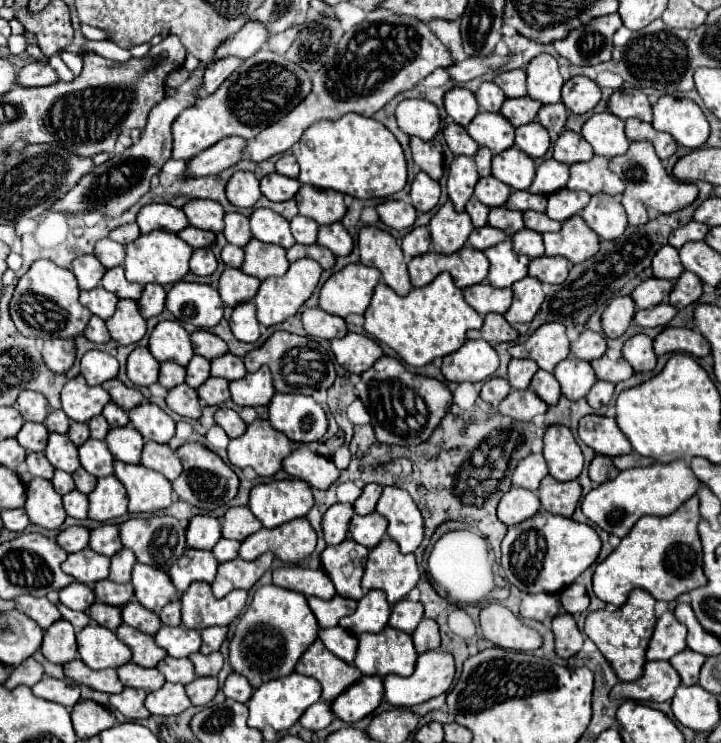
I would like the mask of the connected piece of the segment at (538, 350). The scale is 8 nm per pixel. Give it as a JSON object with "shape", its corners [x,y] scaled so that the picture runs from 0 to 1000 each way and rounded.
{"shape":[[[763,433],[749,439],[727,463],[716,463],[705,474],[710,482],[735,482],[752,498],[768,501],[768,493],[788,482],[791,458],[777,433]]]}

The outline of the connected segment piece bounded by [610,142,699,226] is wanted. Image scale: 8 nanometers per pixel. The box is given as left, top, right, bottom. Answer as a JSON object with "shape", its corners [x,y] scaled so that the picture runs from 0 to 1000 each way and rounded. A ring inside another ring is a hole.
{"shape":[[[877,191],[868,207],[846,215],[846,229],[852,234],[857,234],[867,248],[860,272],[871,288],[874,304],[890,304],[899,299],[896,280],[910,283],[915,288],[932,288],[932,285],[940,285],[940,283],[957,277],[968,264],[969,256],[965,248],[938,242],[924,231],[915,213],[907,207],[907,197],[902,191]],[[890,272],[896,277],[890,277]]]}

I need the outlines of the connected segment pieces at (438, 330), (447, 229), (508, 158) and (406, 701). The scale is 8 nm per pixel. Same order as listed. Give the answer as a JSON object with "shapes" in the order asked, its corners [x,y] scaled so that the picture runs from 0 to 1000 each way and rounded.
{"shapes":[[[[619,366],[588,388],[571,388],[566,398],[552,398],[527,380],[505,425],[505,444],[524,460],[541,466],[569,493],[591,493],[607,479],[616,482],[632,474],[646,460],[646,447],[652,441],[669,441],[669,425],[646,409],[641,390],[630,385]]],[[[624,269],[607,280],[594,307],[599,315],[599,336],[607,342],[635,339],[646,331],[646,323],[657,310],[652,291],[646,285],[632,285]]],[[[710,197],[707,202],[685,210],[682,237],[705,248],[710,256],[732,256],[741,242],[741,215]]],[[[594,875],[580,883],[577,902],[571,910],[560,913],[560,910],[541,907],[533,913],[533,937],[541,948],[546,948],[552,953],[571,953],[583,945],[591,945],[596,939],[616,934],[624,926],[630,907],[632,907],[632,896],[630,896],[630,886],[624,880],[619,880],[616,875]]]]}

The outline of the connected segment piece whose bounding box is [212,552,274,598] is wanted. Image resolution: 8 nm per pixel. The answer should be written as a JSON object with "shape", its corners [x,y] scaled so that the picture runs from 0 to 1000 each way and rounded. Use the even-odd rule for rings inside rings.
{"shape":[[[377,743],[363,746],[361,751],[341,756],[336,751],[325,751],[319,756],[308,756],[302,762],[302,773],[300,781],[294,783],[294,797],[300,805],[311,805],[316,797],[336,791],[336,794],[347,794],[358,778],[374,764],[380,754]]]}

